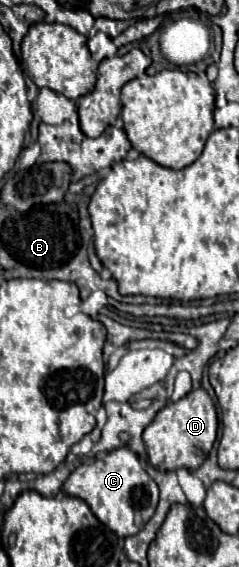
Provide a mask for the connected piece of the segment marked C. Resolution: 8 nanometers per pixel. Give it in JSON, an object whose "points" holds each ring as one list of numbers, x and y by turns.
{"points":[[120,446,106,456,80,464,64,482,64,492,84,500,92,508,94,516,122,538,140,532,140,528,144,528,144,524,152,518,158,504,156,482,140,466,136,452,128,446]]}

